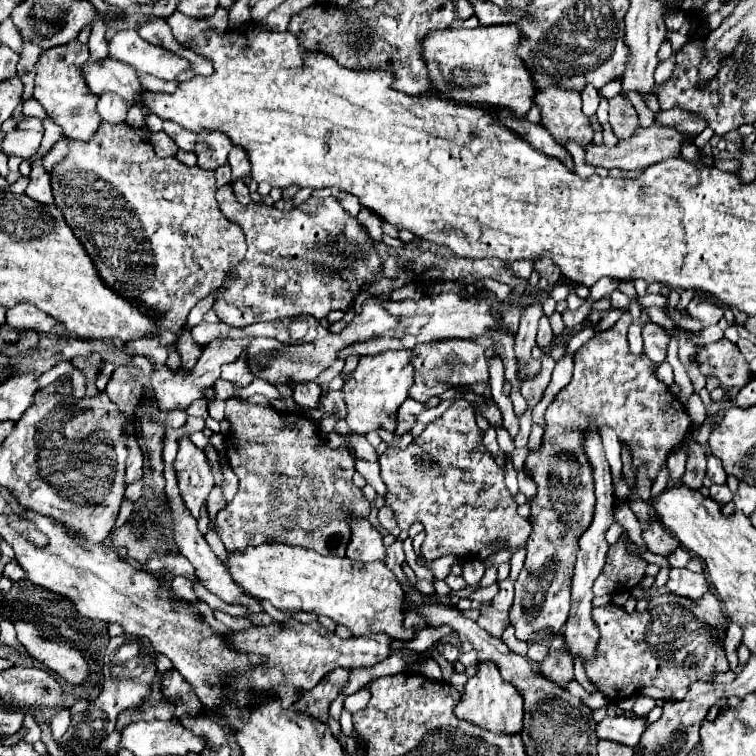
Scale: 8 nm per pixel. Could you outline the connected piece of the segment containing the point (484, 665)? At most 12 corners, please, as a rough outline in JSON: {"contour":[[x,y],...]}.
{"contour":[[490,661],[468,679],[454,713],[484,729],[520,733],[518,689]]}

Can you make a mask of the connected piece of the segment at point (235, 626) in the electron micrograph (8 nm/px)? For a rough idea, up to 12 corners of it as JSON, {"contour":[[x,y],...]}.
{"contour":[[214,611],[215,618],[230,632],[247,630],[254,624],[245,617]]}

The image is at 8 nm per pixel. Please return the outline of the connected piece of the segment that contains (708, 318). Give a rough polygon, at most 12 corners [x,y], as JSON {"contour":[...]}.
{"contour":[[696,295],[688,313],[702,327],[718,323],[724,309],[714,299]]}

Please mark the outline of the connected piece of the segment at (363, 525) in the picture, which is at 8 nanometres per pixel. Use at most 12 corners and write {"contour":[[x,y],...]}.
{"contour":[[368,519],[352,521],[346,557],[386,559],[382,535]]}

